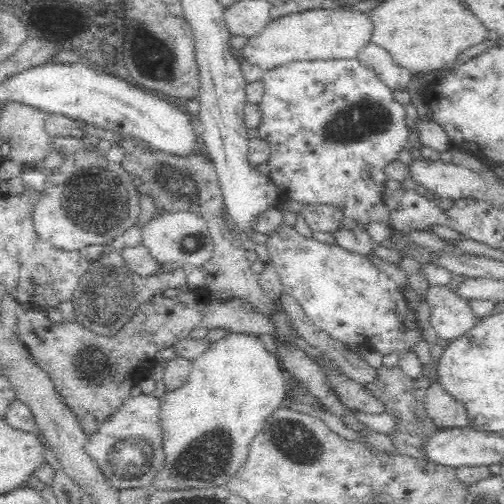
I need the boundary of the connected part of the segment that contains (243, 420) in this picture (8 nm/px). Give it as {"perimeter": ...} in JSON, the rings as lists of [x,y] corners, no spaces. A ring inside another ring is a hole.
{"perimeter":[[[228,333],[224,338],[213,343],[210,342],[208,348],[200,356],[191,361],[193,368],[188,377],[188,382],[180,388],[165,391],[162,396],[161,422],[163,425],[163,447],[165,450],[164,454],[166,455],[166,467],[159,470],[151,487],[226,486],[228,478],[232,478],[232,475],[236,474],[236,471],[240,470],[241,466],[244,466],[250,443],[254,436],[258,434],[265,418],[268,418],[276,408],[282,406],[282,400],[284,400],[286,386],[284,385],[282,370],[280,370],[281,366],[278,364],[276,356],[266,350],[264,342],[260,338],[256,338],[256,335]]]}

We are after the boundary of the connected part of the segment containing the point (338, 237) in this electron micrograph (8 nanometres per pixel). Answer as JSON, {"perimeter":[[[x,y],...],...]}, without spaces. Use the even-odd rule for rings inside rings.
{"perimeter":[[[345,217],[342,228],[333,233],[335,243],[353,253],[369,255],[376,245],[368,234],[367,225],[358,223],[356,219]]]}

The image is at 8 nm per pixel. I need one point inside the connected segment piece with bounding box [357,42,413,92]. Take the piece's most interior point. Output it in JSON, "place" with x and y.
{"place":[396,77]}

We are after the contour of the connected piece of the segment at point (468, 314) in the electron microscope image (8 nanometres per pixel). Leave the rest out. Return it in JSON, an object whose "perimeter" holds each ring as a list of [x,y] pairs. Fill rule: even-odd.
{"perimeter":[[[429,284],[426,301],[432,328],[438,337],[447,342],[468,332],[481,320],[474,314],[469,302],[460,299],[447,286]]]}

